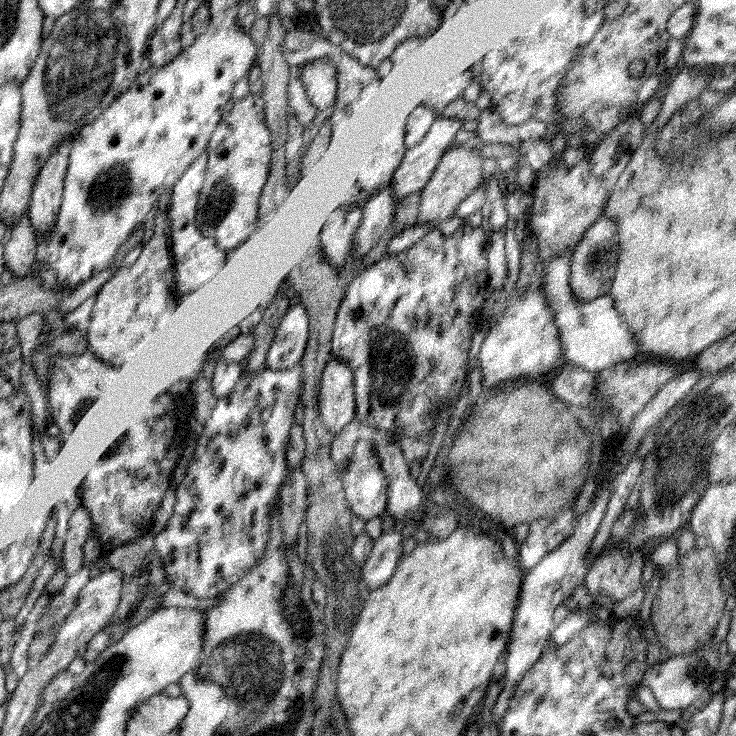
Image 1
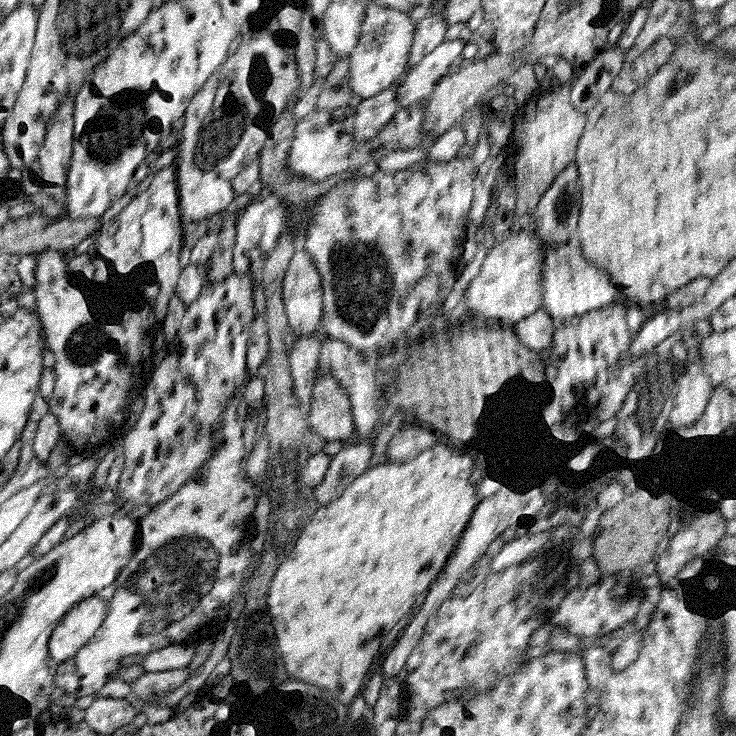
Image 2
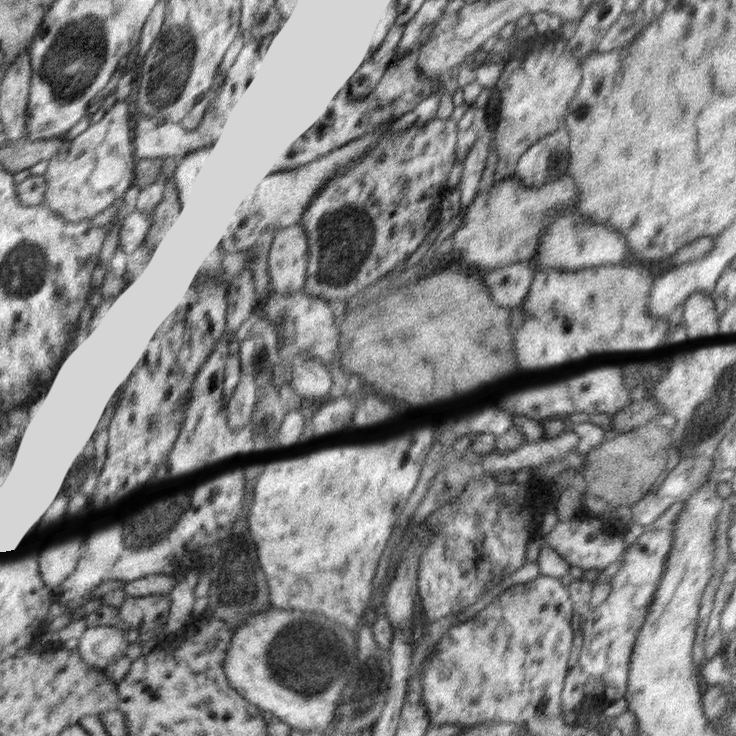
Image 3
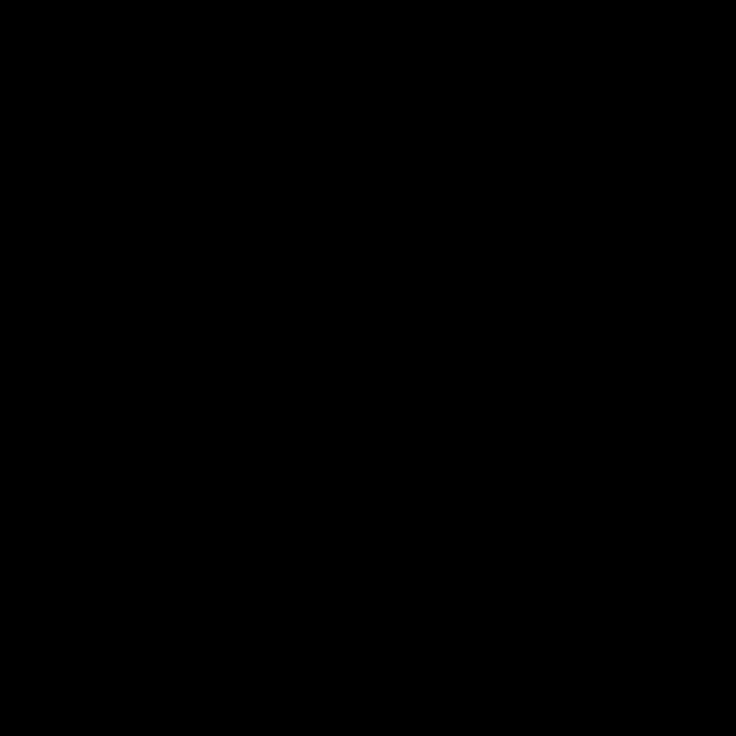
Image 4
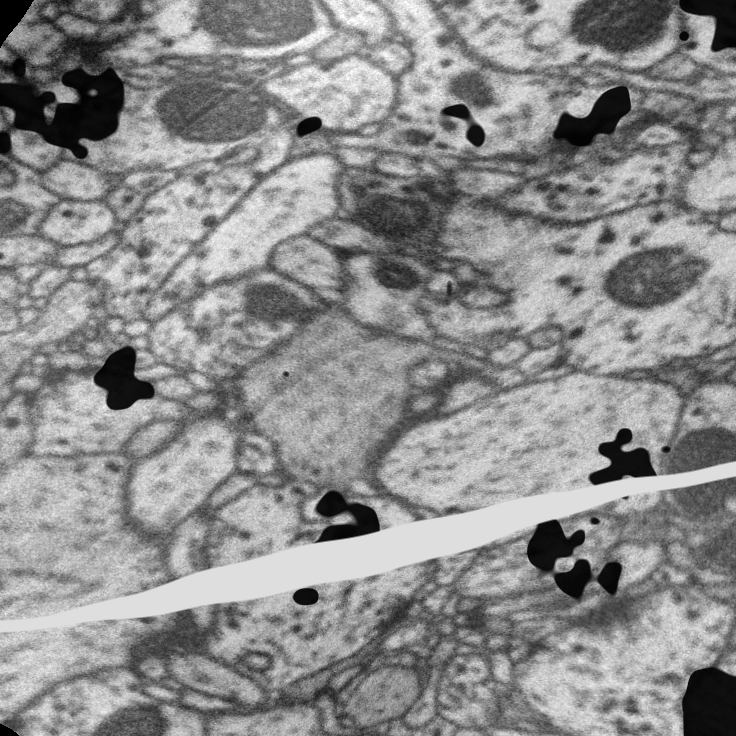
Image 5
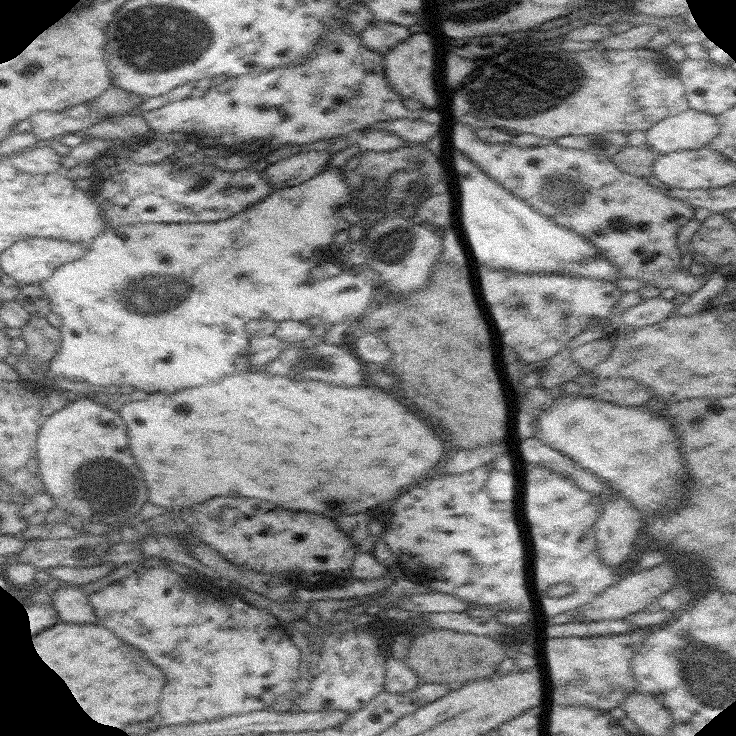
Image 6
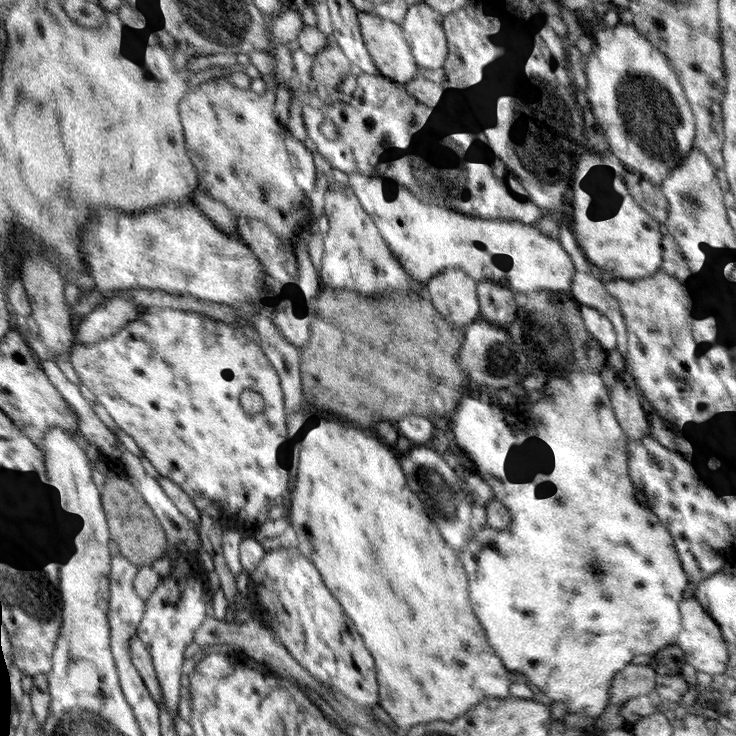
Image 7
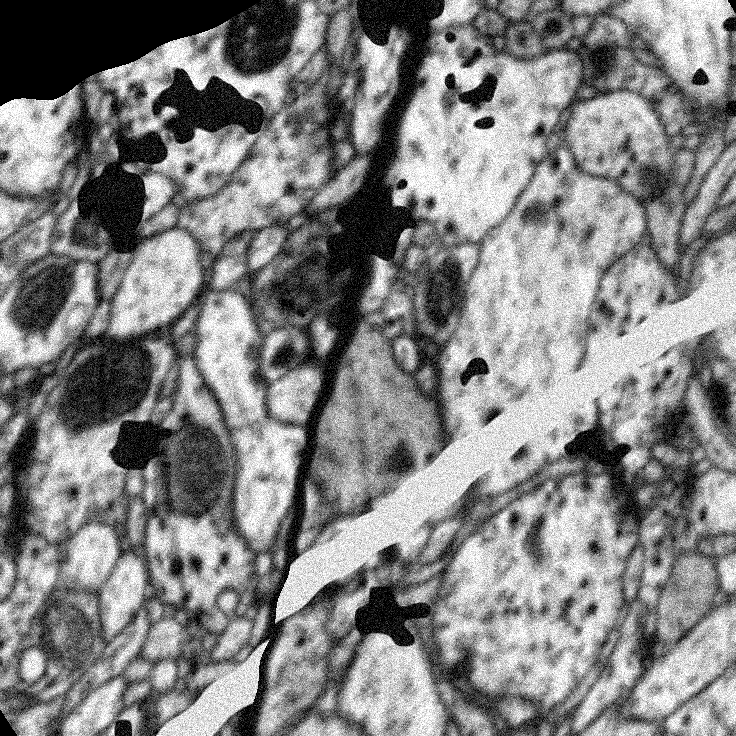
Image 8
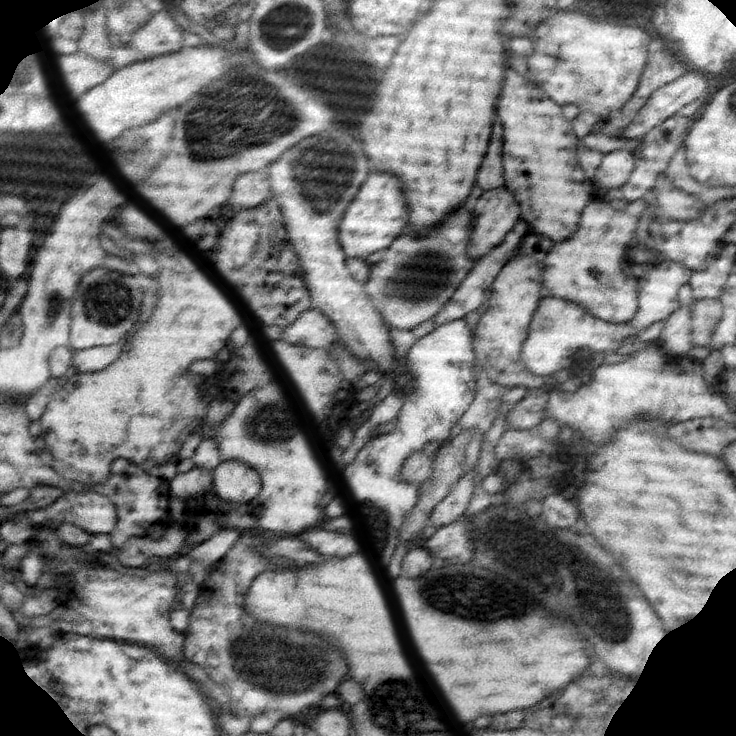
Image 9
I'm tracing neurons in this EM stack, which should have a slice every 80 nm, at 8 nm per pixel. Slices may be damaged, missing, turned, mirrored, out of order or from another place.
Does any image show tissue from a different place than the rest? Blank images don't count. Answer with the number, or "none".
9

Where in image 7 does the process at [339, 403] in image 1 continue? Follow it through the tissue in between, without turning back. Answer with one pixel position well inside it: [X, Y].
[453, 294]

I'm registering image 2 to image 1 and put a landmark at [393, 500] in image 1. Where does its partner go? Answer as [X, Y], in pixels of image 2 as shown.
[357, 422]

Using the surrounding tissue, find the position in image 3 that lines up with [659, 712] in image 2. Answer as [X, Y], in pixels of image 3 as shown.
[627, 645]

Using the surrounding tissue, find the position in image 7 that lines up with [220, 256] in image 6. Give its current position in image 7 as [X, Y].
[592, 499]

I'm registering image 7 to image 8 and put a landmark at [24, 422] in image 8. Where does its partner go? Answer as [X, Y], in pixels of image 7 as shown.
[548, 41]

